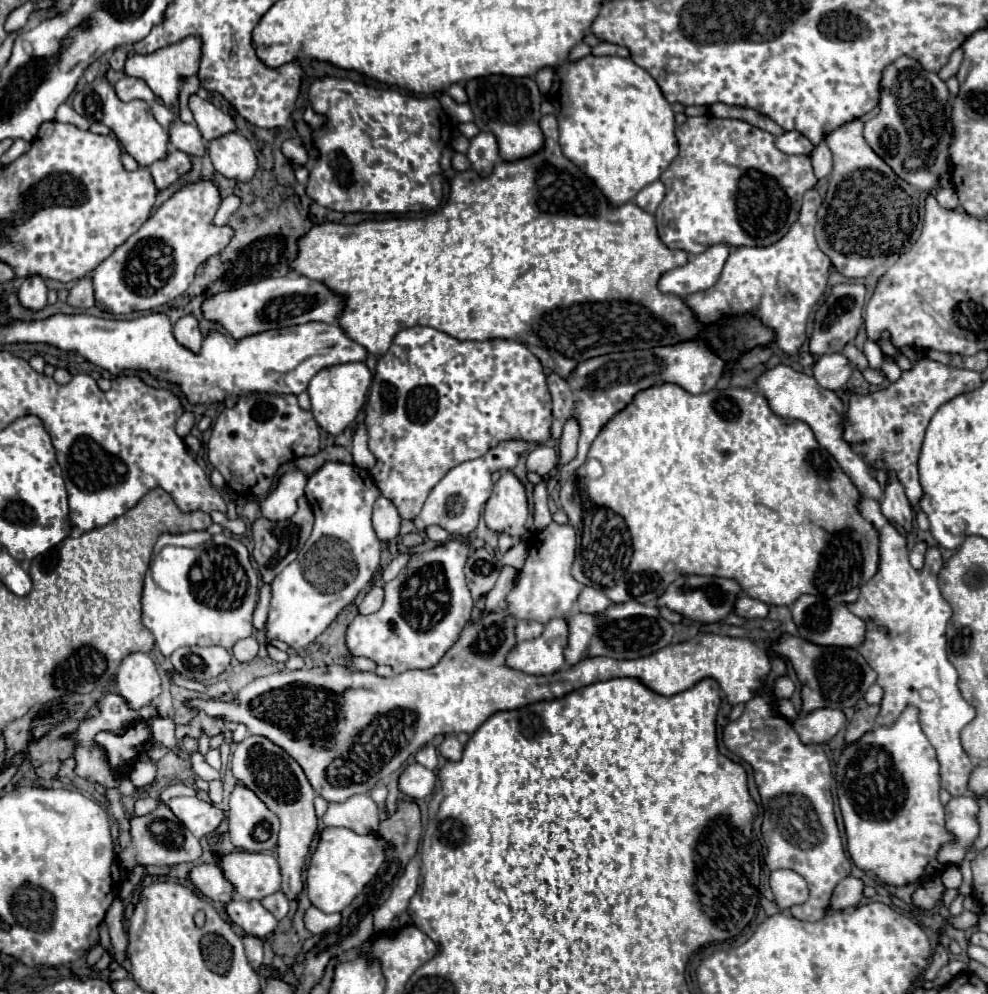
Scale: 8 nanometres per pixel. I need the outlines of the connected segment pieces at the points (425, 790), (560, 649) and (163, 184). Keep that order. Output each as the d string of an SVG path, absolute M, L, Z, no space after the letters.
M417 762L409 764L403 774L399 776L399 788L411 798L411 800L419 800L427 794L433 792L437 782L437 774Z
M555 618L545 626L543 634L537 640L517 644L507 656L507 666L533 676L559 672L565 666L567 638L569 638L567 620Z
M173 150L165 160L155 162L149 168L149 172L153 174L153 180L155 180L157 190L165 190L171 184L175 184L183 174L189 174L191 168L193 168L193 164L191 164L189 156L185 152Z

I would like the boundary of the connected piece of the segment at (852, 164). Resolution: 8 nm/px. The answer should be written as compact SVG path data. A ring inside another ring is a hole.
M851 120L825 138L829 150L833 152L833 172L829 178L827 196L817 212L815 236L823 254L829 256L837 272L847 278L865 278L873 270L881 268L889 258L897 256L901 248L909 242L917 222L919 222L919 192L905 180L901 180L865 142L863 122Z

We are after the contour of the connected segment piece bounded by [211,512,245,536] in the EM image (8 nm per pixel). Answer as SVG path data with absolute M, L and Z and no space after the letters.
M213 512L211 514L211 518L213 518L213 522L217 522L217 524L221 524L225 530L229 530L231 534L245 534L245 522L241 520L241 518L237 518L237 520L229 520L225 514L221 514L221 512Z

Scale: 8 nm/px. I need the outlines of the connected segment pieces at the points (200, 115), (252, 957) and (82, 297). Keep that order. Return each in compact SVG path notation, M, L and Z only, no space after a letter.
M193 94L189 98L189 106L193 110L195 122L203 134L205 140L215 140L221 138L229 132L237 132L237 126L233 122L233 118L225 112L221 112L219 108L215 108L209 100L201 100L197 94Z
M243 936L243 944L245 944L245 952L249 962L253 964L253 968L259 972L259 966L263 962L263 940L257 936Z
M81 278L71 290L69 290L69 298L67 304L73 308L91 308L95 304L93 300L93 286L91 286L91 278Z

